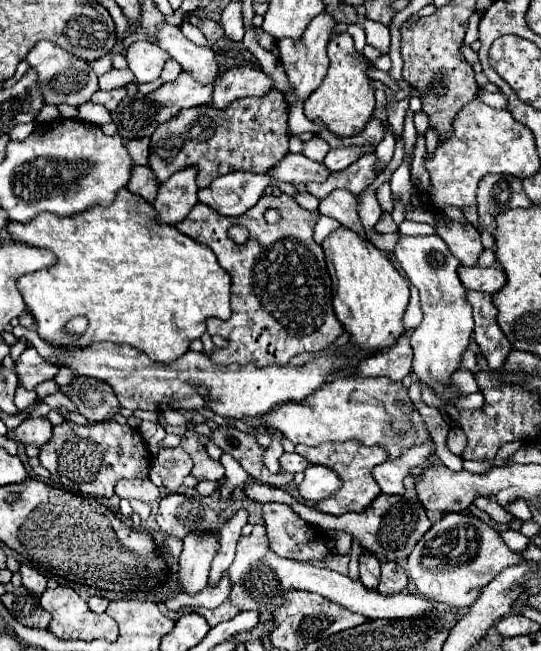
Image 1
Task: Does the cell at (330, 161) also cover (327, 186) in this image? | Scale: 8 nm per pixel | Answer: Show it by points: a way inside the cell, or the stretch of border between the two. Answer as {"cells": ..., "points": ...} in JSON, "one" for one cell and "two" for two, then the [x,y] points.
{"cells":"two","points":[[332,172],[343,171],[343,169],[350,167],[353,163],[355,163],[355,161],[358,161],[364,154],[366,154]]}

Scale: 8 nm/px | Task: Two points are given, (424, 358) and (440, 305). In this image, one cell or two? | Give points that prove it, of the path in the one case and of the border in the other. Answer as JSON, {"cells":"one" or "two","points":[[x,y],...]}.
{"cells":"one","points":[[431,332]]}

